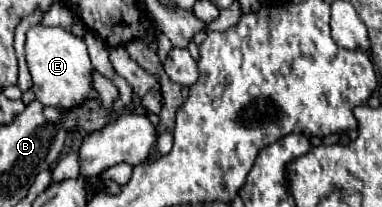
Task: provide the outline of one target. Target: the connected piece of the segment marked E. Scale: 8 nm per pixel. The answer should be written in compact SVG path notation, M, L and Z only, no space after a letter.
M34 25L26 33L26 65L32 75L32 91L42 105L52 105L58 109L70 109L84 103L88 97L96 97L92 89L92 63L82 37L72 35L64 27Z

